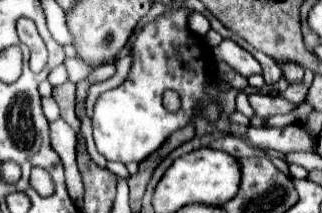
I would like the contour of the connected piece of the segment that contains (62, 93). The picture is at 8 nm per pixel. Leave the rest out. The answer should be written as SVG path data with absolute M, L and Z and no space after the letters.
M65 82L61 86L55 86L53 88L53 98L59 104L61 118L75 130L75 134L79 134L79 120L75 116L75 84Z

